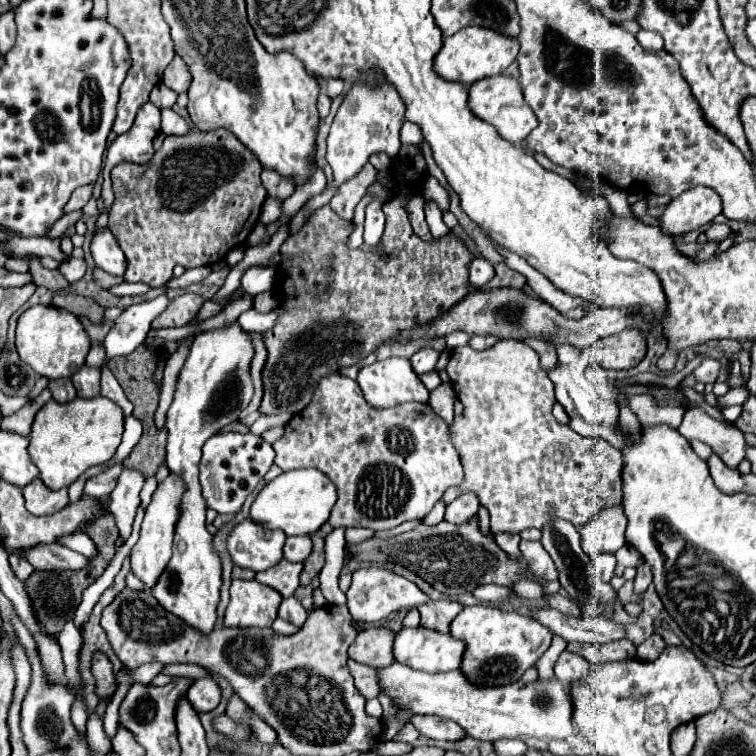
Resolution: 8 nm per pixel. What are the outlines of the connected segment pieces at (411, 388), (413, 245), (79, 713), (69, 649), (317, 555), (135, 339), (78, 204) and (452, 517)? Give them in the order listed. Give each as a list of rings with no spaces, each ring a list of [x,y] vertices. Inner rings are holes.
[[[388,358],[366,366],[360,370],[356,382],[364,400],[374,408],[428,400],[426,386],[406,358]]]
[[[398,190],[382,206],[386,214],[386,230],[382,236],[382,244],[388,254],[386,260],[382,260],[378,254],[372,252],[365,255],[366,253],[359,248],[348,250],[346,238],[352,232],[352,228],[348,222],[340,220],[330,210],[330,206],[318,208],[312,216],[306,218],[304,226],[296,234],[290,234],[284,240],[280,252],[286,254],[288,260],[278,270],[274,290],[286,304],[286,314],[276,322],[272,330],[264,334],[268,362],[262,372],[264,376],[264,398],[260,404],[262,414],[280,414],[280,412],[296,414],[304,410],[312,398],[314,386],[322,376],[338,372],[338,368],[362,360],[394,334],[430,322],[432,318],[438,316],[438,312],[448,310],[468,294],[470,288],[468,270],[476,254],[470,252],[468,246],[462,242],[462,238],[456,236],[454,232],[448,232],[442,238],[434,238],[432,242],[420,240],[410,226],[406,202],[408,194]],[[328,280],[332,284],[330,294],[326,296],[324,286]]]
[[[82,700],[72,704],[72,724],[80,736],[86,734],[86,706],[82,704]]]
[[[70,620],[70,624],[64,624],[62,632],[58,634],[58,642],[62,646],[62,658],[66,664],[66,678],[68,682],[72,682],[74,686],[78,684],[78,650],[80,650],[80,630],[74,626],[74,622]]]
[[[312,534],[312,552],[304,560],[304,570],[300,576],[300,584],[310,584],[310,580],[322,570],[324,566],[324,540],[318,534]]]
[[[160,294],[150,302],[128,306],[124,314],[114,320],[112,330],[104,338],[106,362],[110,362],[116,356],[128,356],[130,352],[134,352],[136,346],[140,346],[146,340],[150,332],[150,322],[166,310],[166,304],[167,294]]]
[[[88,184],[88,186],[82,186],[82,188],[76,188],[76,192],[72,194],[70,202],[66,204],[66,212],[72,212],[72,210],[80,210],[88,204],[88,200],[92,198],[92,190],[94,190],[94,184]]]
[[[467,493],[447,506],[444,519],[453,524],[463,524],[478,513],[479,506],[477,497]]]

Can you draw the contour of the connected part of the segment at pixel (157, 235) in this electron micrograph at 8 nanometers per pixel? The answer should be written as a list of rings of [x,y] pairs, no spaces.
[[[194,128],[186,136],[166,136],[162,148],[154,154],[148,168],[142,168],[140,172],[136,164],[118,164],[112,170],[116,200],[110,210],[108,226],[128,260],[124,280],[144,282],[148,286],[164,286],[172,278],[172,268],[176,264],[184,268],[214,264],[224,260],[230,248],[244,244],[246,236],[258,222],[262,204],[266,200],[266,188],[262,188],[260,170],[260,160],[232,132],[226,132],[226,128],[206,132]]]

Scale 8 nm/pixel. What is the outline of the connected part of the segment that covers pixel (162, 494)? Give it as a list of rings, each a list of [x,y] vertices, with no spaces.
[[[168,474],[168,478],[158,484],[158,488],[146,508],[142,530],[140,530],[140,540],[132,548],[132,572],[146,584],[146,590],[150,590],[156,584],[158,576],[164,572],[164,568],[172,556],[174,528],[176,528],[176,522],[180,516],[180,500],[182,500],[184,492],[186,492],[184,480],[178,478],[178,474]]]

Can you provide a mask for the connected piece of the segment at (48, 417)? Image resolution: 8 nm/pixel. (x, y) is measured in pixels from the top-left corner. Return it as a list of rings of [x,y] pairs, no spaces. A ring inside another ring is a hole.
[[[104,396],[90,400],[74,398],[72,402],[60,404],[56,400],[46,402],[32,424],[28,454],[34,466],[40,470],[40,480],[50,490],[60,490],[70,486],[78,476],[82,476],[90,466],[110,460],[120,444],[124,414],[118,404]]]

